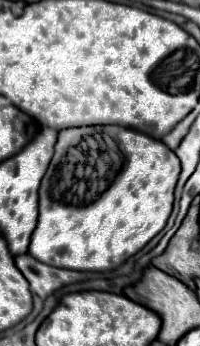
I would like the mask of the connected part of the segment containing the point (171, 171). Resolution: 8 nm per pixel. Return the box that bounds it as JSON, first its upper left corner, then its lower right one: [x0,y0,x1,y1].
[28,125,180,271]

